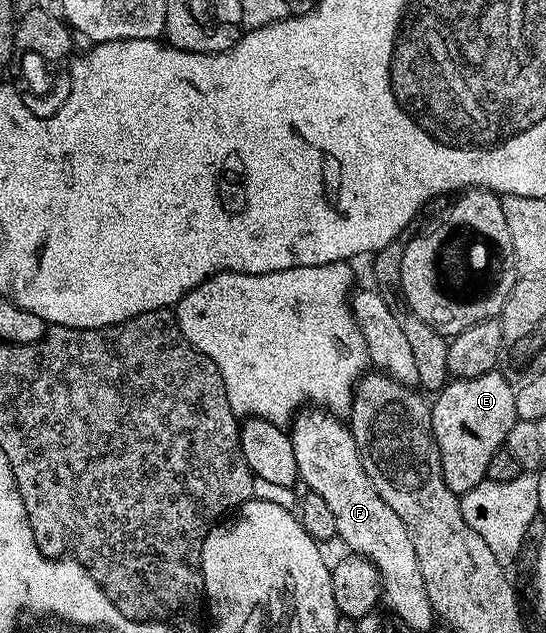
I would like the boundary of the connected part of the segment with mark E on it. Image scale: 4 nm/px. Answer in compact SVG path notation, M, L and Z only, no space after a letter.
M497 370L471 379L454 379L437 392L435 399L438 400L433 400L430 409L432 433L440 449L440 465L444 469L444 481L454 495L460 497L468 493L468 489L476 489L476 485L480 485L486 478L488 461L492 461L496 452L503 450L508 433L519 420L514 392L515 388Z

